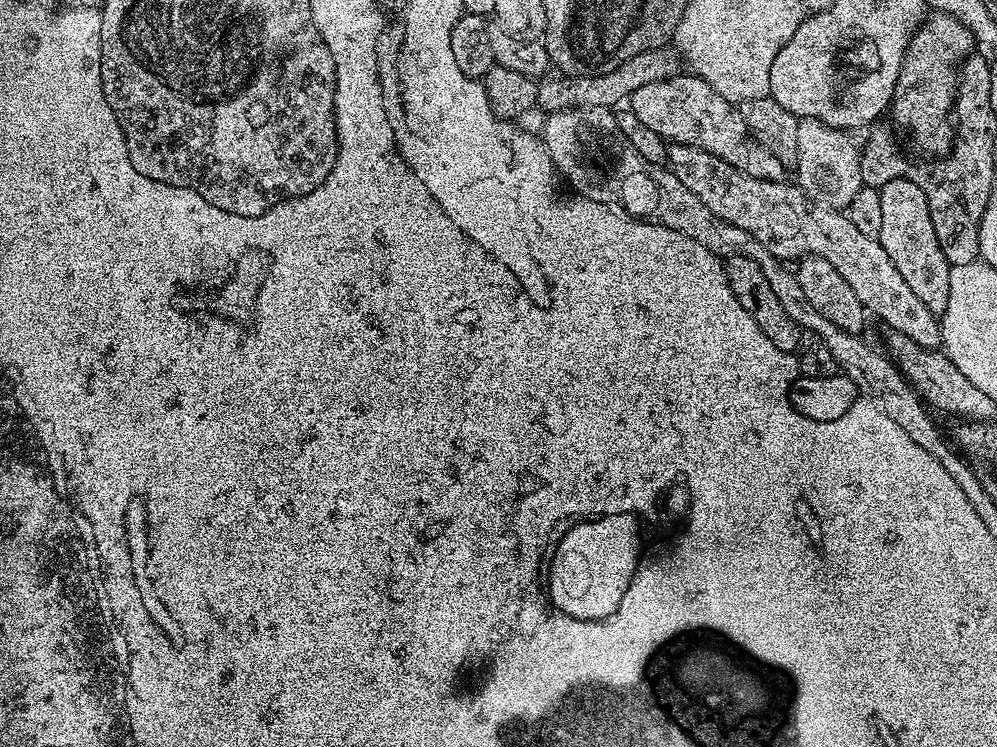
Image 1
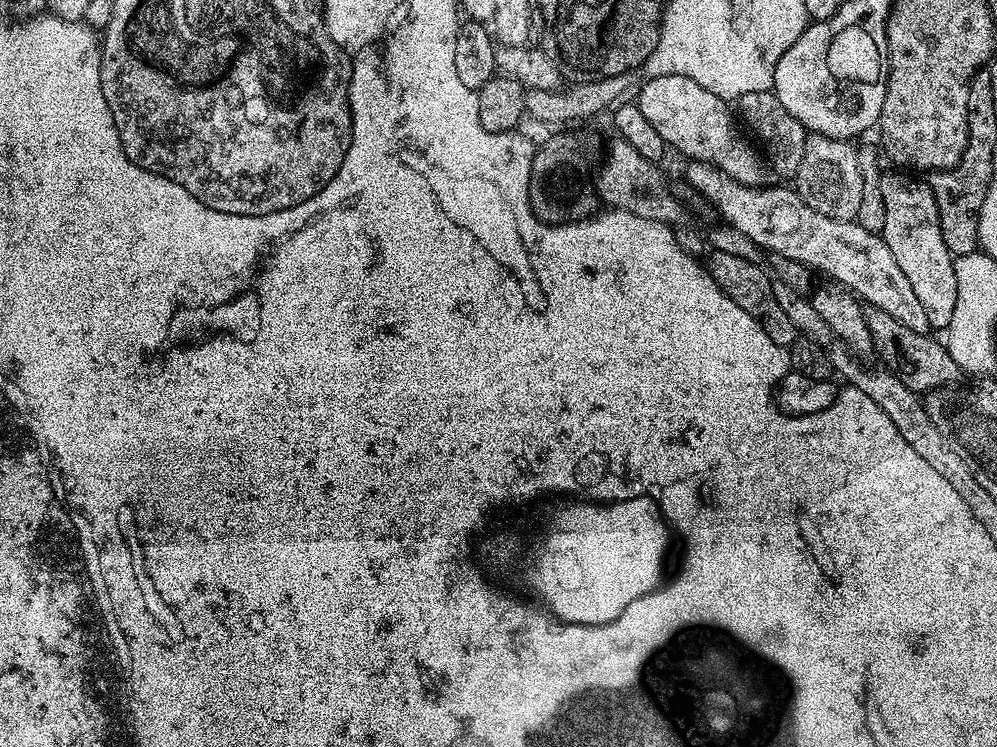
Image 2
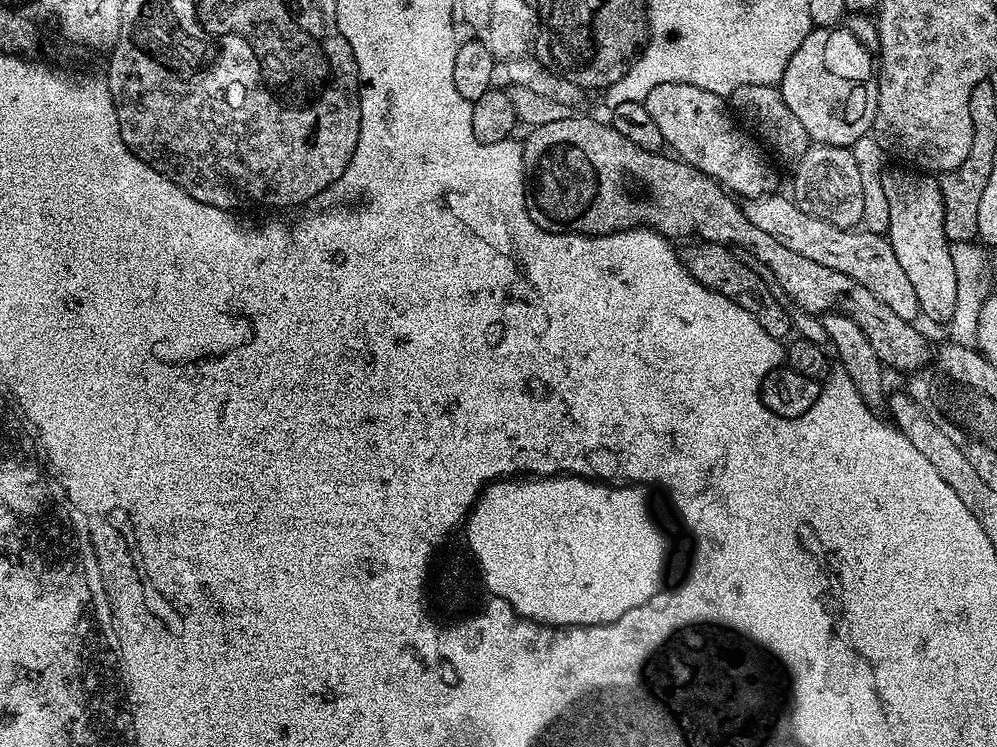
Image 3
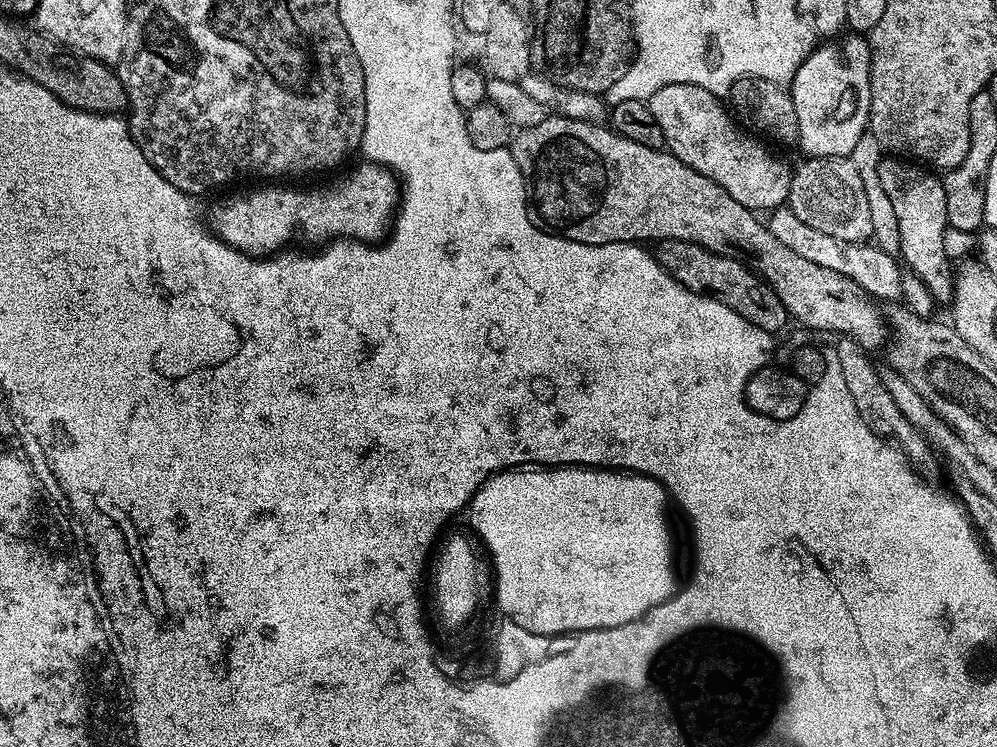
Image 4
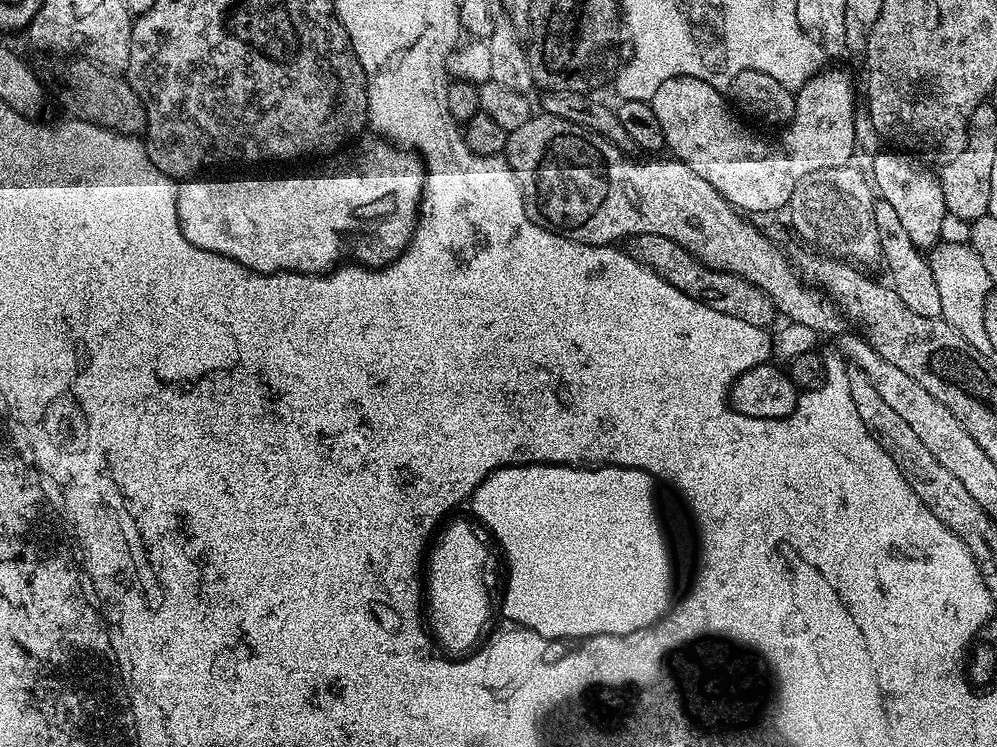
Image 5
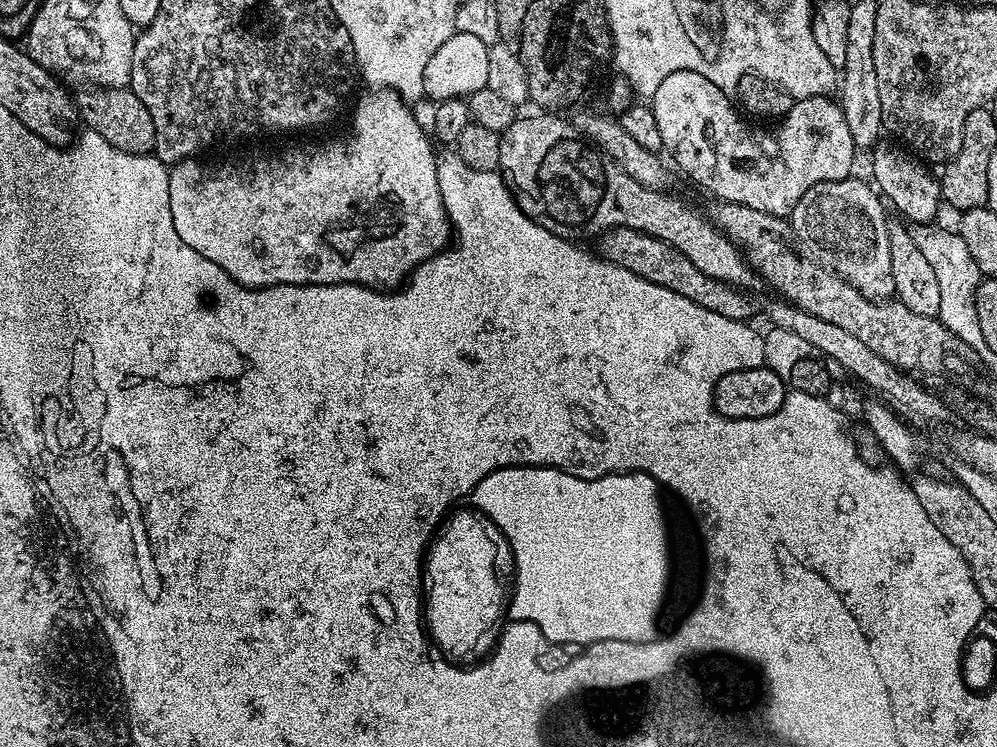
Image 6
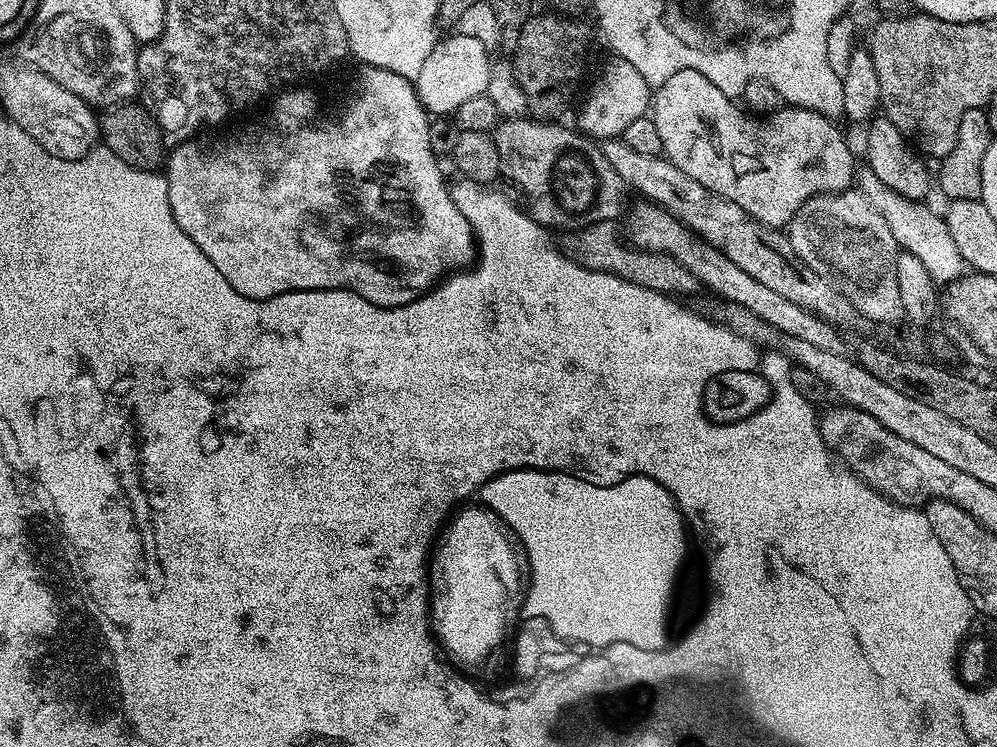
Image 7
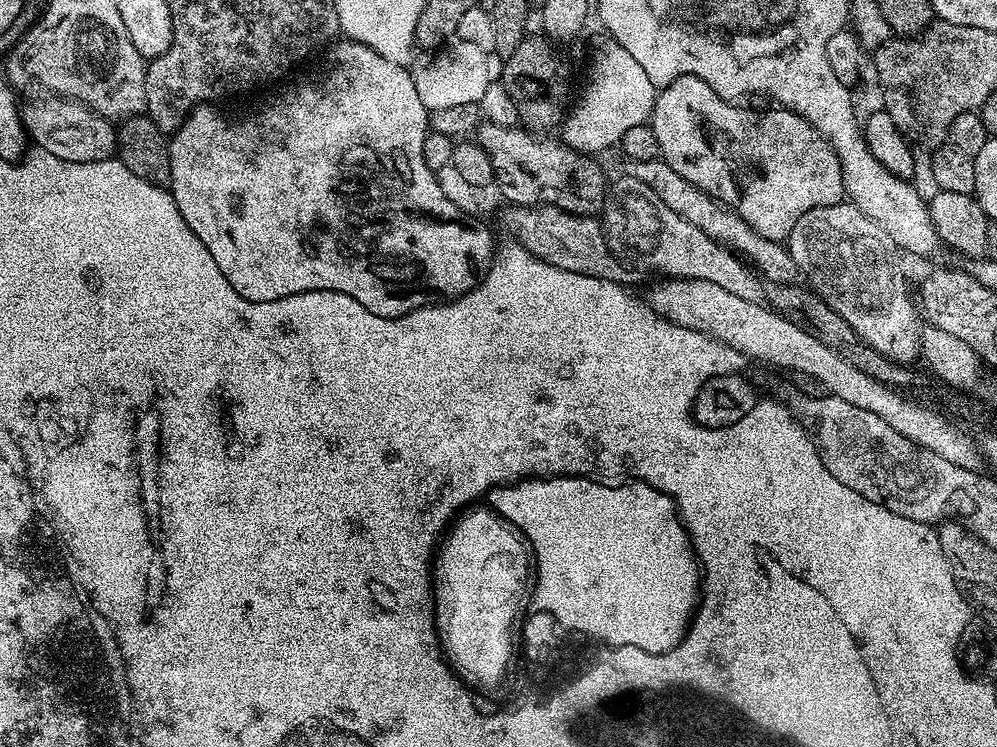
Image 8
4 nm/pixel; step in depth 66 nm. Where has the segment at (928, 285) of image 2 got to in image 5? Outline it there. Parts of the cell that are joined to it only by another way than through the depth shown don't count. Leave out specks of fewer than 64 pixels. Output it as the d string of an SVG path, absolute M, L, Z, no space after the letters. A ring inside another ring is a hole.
M881 150L878 155L871 157L870 164L870 176L879 199L894 206L902 227L910 234L910 242L914 242L914 246L921 250L931 250L941 243L942 218L949 215L946 210L946 198L940 190L939 175L935 171L932 173L931 167L925 166L919 159L903 150Z

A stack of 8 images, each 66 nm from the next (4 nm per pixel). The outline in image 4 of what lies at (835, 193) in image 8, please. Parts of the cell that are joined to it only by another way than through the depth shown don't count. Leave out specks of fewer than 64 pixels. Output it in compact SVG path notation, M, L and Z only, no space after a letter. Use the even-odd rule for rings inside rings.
M844 34L839 38L829 39L827 42L820 42L812 49L811 58L805 60L804 67L796 71L796 80L800 84L800 96L794 99L794 114L798 114L798 134L800 141L798 148L805 153L805 157L814 156L847 156L851 157L854 146L858 143L858 138L862 138L864 132L869 131L868 115L870 114L870 70L872 69L872 46L871 43L863 35L860 34ZM695 82L662 86L647 103L650 114L662 126L667 151L698 170L698 174L706 174L718 182L734 202L742 202L742 206L753 210L775 210L787 201L789 169L784 169L755 135L747 136L728 117L725 101L709 88Z

